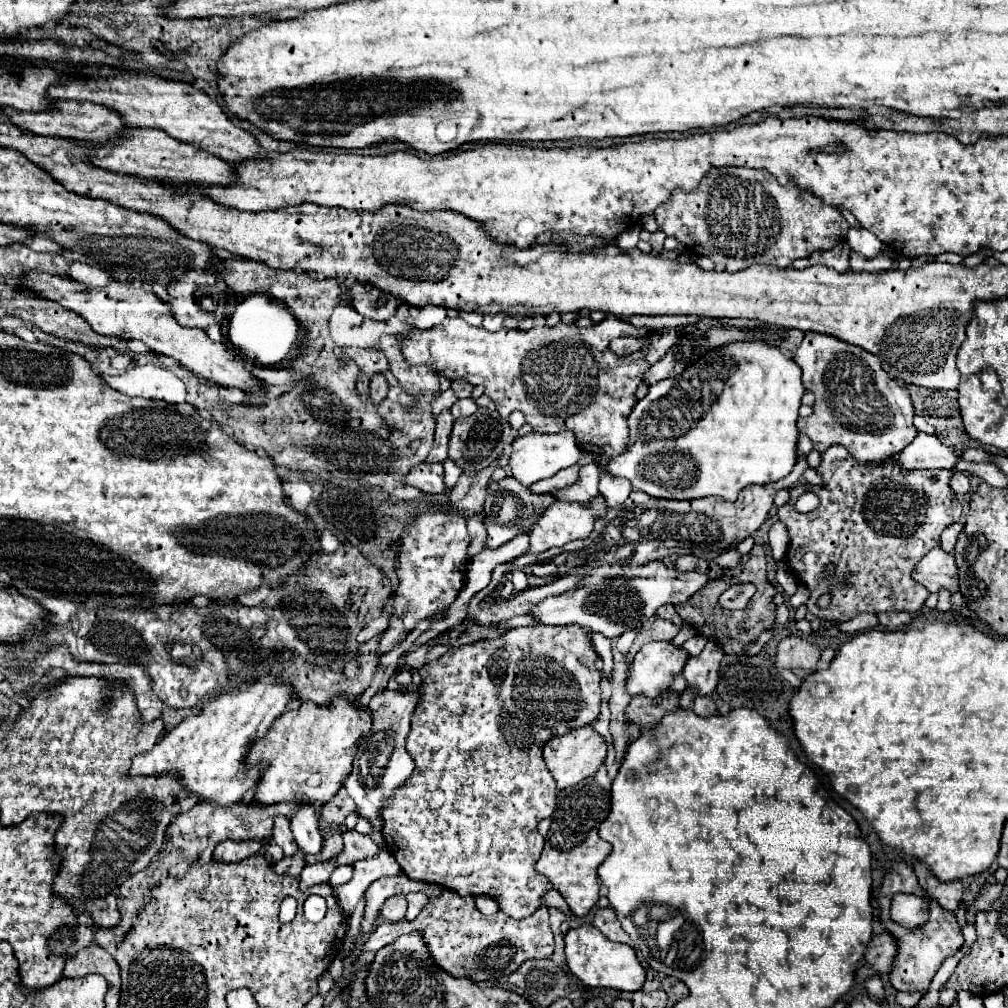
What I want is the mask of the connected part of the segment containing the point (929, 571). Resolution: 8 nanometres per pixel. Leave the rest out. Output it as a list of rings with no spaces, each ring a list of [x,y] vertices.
[[[941,547],[931,549],[913,569],[913,581],[921,583],[929,593],[947,589],[949,593],[959,591],[959,573],[955,557]]]

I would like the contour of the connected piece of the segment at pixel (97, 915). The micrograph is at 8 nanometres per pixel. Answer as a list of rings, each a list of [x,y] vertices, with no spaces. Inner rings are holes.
[[[107,895],[107,899],[99,899],[95,903],[81,903],[75,913],[89,913],[93,921],[103,929],[113,929],[119,923],[119,911],[117,911],[117,897]]]

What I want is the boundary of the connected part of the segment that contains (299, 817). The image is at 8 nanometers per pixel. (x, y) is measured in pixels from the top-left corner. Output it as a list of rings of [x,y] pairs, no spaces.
[[[305,803],[291,819],[293,837],[303,853],[319,853],[321,851],[321,831],[315,807]]]

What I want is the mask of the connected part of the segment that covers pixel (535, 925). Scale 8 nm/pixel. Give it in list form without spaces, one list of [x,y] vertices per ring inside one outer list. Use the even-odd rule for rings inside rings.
[[[443,889],[439,897],[431,897],[415,921],[401,919],[397,923],[377,925],[361,943],[361,951],[375,953],[387,943],[395,941],[399,935],[415,929],[423,931],[429,951],[439,967],[451,971],[451,975],[467,975],[475,979],[475,983],[509,975],[527,959],[547,959],[553,955],[553,933],[549,927],[547,907],[539,907],[525,919],[513,919],[503,911],[497,911],[495,915],[483,915],[475,907],[471,895],[459,895],[449,889]]]

